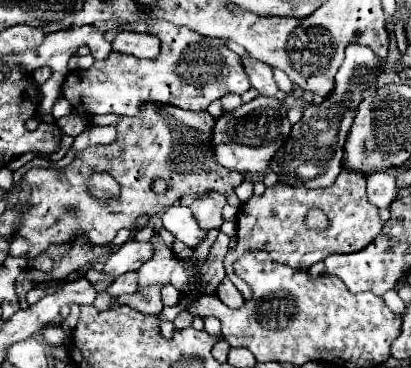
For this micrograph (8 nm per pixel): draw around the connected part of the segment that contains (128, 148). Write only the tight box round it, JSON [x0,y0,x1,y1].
[16,105,244,259]

